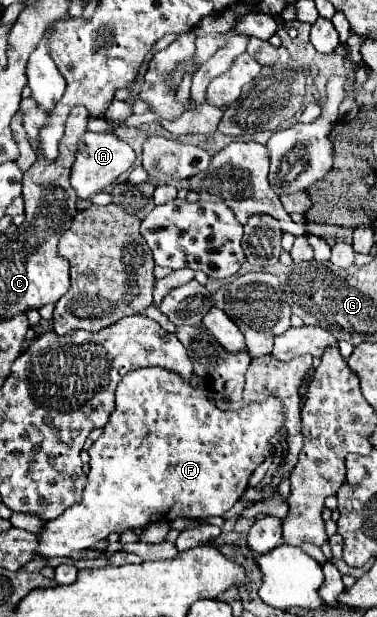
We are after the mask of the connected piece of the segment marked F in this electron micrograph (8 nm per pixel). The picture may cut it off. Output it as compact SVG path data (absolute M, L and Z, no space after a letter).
M147 366L127 372L117 386L117 406L109 416L99 440L89 448L89 480L81 502L63 516L49 520L39 532L39 552L45 558L71 556L103 542L109 534L131 528L145 528L151 522L171 522L175 518L223 516L241 498L253 470L275 452L269 442L285 424L283 402L267 394L263 402L245 404L239 410L223 412L191 380L159 366Z

